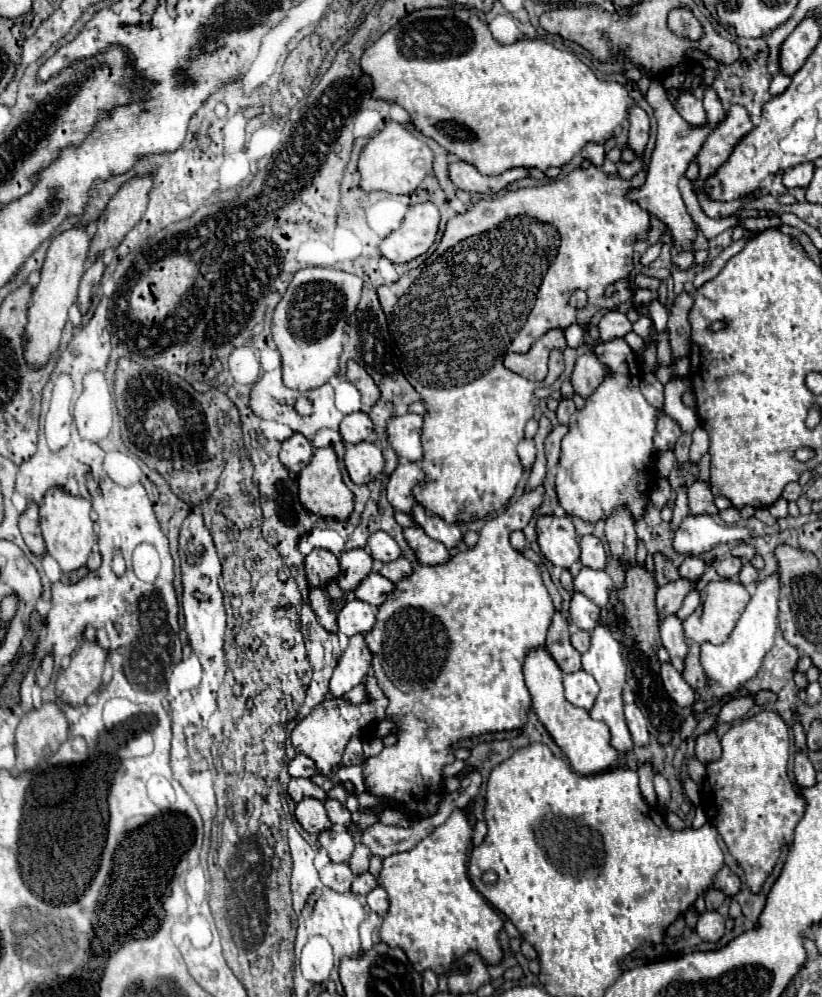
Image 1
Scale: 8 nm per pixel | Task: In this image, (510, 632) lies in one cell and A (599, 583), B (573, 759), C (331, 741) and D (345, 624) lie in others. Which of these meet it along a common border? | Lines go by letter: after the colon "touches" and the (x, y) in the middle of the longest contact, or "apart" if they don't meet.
A: apart
B: touches (524, 677)
C: touches (382, 692)
D: touches (375, 622)

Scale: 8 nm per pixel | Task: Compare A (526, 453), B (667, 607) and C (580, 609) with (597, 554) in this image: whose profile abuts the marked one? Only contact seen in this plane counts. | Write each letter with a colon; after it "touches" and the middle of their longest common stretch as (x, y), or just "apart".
A: apart
B: apart
C: apart

